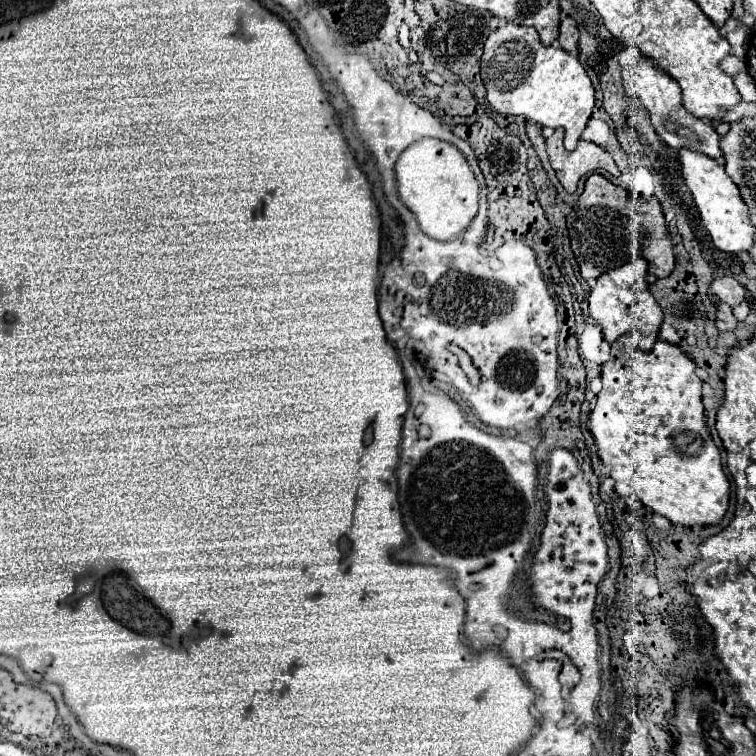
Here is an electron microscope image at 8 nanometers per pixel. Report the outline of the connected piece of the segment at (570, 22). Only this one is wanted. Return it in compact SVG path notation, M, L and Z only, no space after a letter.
M564 17L560 23L560 37L558 45L568 51L570 55L578 55L578 27L572 17Z

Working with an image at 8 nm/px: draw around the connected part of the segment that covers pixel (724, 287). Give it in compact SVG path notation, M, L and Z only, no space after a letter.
M716 277L710 289L720 301L728 303L730 307L740 305L746 299L746 289L734 277Z

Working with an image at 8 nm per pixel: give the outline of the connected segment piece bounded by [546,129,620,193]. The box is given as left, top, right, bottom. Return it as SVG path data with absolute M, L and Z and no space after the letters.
M556 129L554 135L546 139L546 153L566 193L574 193L578 181L588 173L604 169L614 177L620 175L620 169L616 167L612 155L606 149L588 141L580 141L580 145L574 151L566 151L562 145L562 135L564 131Z

